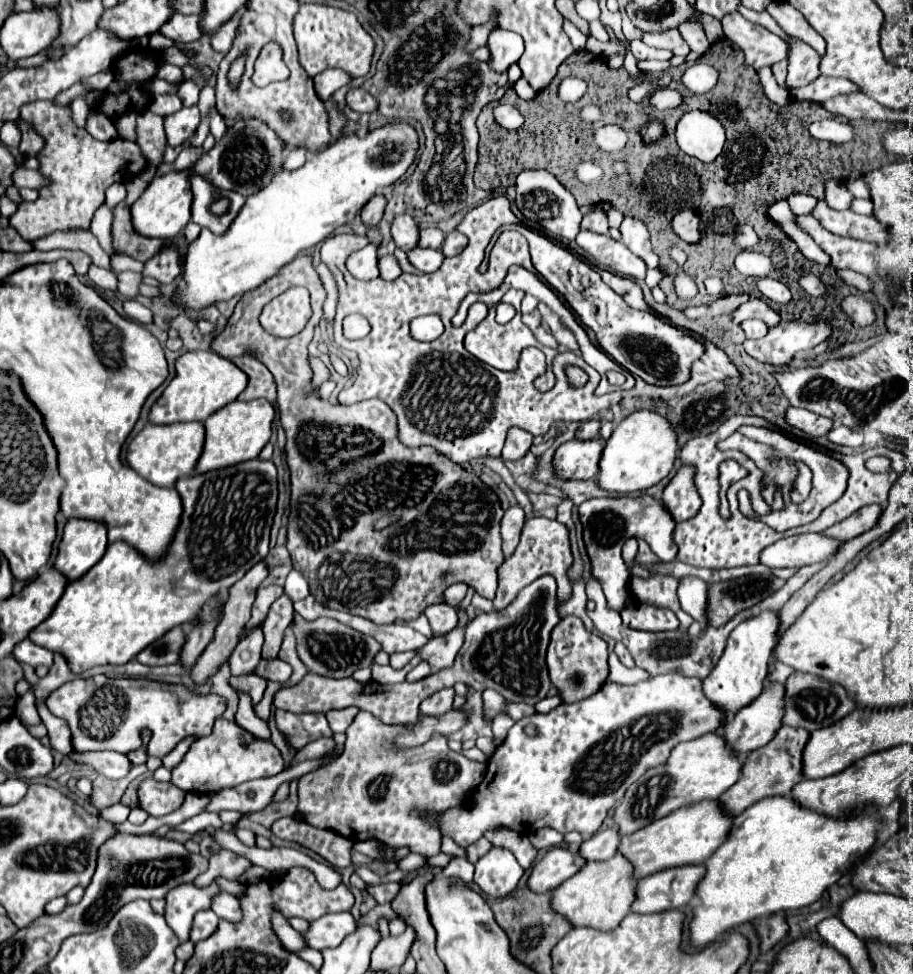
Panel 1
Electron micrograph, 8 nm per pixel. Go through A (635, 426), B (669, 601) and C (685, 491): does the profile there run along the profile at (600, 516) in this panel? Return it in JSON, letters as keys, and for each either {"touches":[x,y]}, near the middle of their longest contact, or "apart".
{"A":{"touches":[624,496]},"B":{"touches":[628,585]},"C":{"touches":[667,511]}}

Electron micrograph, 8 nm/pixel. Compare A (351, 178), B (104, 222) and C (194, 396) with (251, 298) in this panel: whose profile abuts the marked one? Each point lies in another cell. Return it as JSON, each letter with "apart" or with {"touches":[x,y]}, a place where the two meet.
{"A":{"touches":[274,273]},"B":"apart","C":{"touches":[221,355]}}

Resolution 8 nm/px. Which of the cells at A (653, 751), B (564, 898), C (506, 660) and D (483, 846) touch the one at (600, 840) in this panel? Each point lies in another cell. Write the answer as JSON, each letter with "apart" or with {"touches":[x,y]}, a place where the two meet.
{"A":{"touches":[594,833]},"B":{"touches":[603,860]},"C":"apart","D":"apart"}

